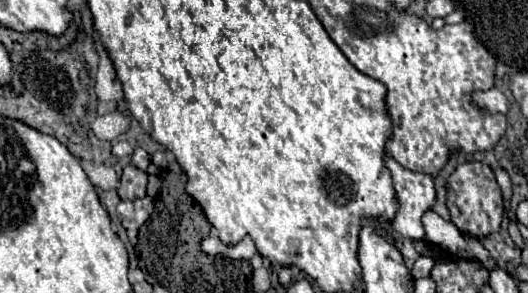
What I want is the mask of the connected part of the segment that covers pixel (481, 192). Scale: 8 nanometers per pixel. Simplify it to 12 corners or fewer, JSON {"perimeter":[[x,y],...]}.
{"perimeter":[[459,165],[447,183],[455,227],[499,231],[503,197],[491,167]]}

